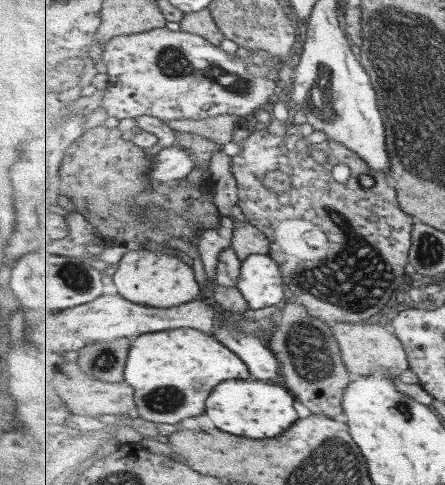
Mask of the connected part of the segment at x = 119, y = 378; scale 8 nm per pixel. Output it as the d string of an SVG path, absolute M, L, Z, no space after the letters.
M121 337L84 346L74 356L74 366L95 380L123 382L131 340L133 338Z

